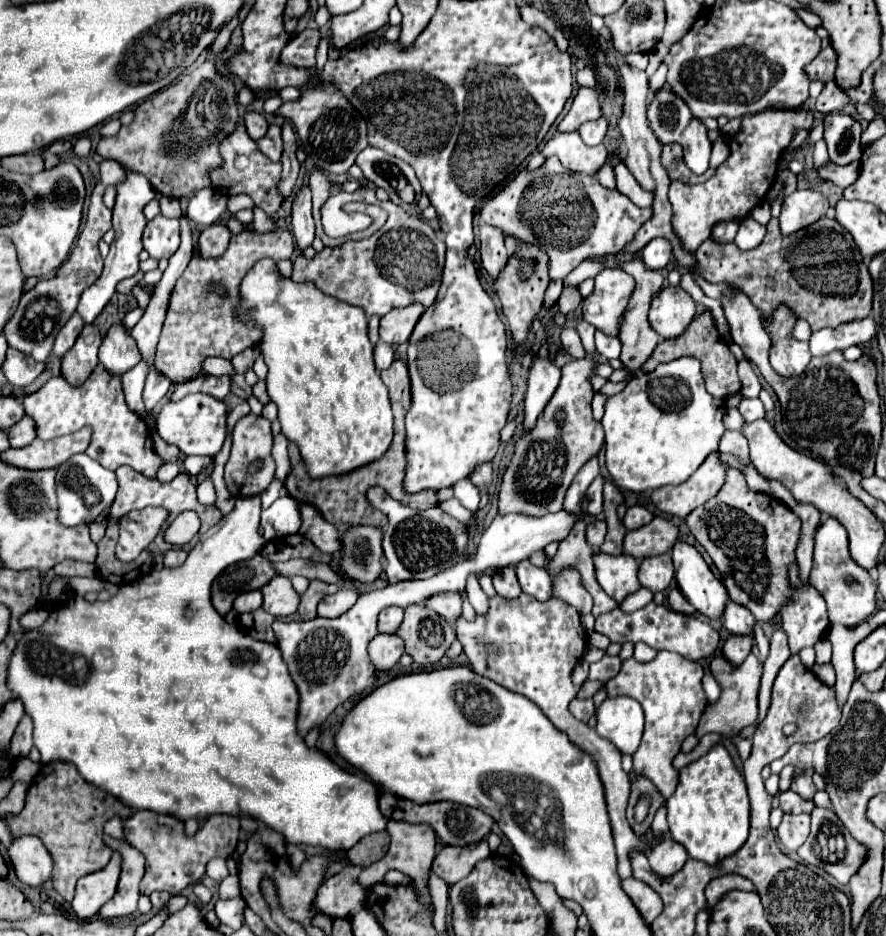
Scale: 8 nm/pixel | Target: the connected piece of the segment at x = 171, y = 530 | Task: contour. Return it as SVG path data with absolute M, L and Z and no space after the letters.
M184 511L167 527L165 541L185 545L193 539L193 535L197 535L200 525L200 519L194 511Z

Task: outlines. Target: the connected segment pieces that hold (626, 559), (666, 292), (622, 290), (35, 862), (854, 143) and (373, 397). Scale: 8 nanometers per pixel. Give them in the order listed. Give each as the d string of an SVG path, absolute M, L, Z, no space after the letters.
M601 551L593 553L593 565L595 565L595 577L601 589L613 597L615 601L623 601L627 595L641 589L641 583L637 579L637 561L627 555L605 555Z
M681 287L661 289L651 303L649 323L665 339L679 337L695 317L695 301Z
M603 269L595 277L593 293L583 299L583 319L609 337L619 337L619 321L635 289L631 275L619 269Z
M25 835L15 839L9 847L9 859L21 883L41 887L43 883L51 881L53 859L49 857L49 851L37 837Z
M833 111L825 115L825 143L829 157L837 165L847 165L861 157L861 125L847 113Z
M261 259L257 261L249 273L245 275L243 283L241 283L241 295L243 295L243 307L249 307L251 313L241 317L245 325L255 325L255 327L263 327L263 339L261 339L261 351L265 355L265 363L269 367L267 373L267 391L271 401L279 407L279 423L281 423L281 431L287 437L289 443L295 443L299 449L299 455L305 463L305 469L309 473L309 477L313 479L321 479L321 477L331 477L331 475L345 475L351 473L353 469L359 469L361 465L373 463L377 459L381 459L385 455L385 451L389 449L391 441L393 441L393 413L391 413L391 401L387 395L387 387L383 385L379 371L373 363L373 345L367 337L367 317L363 313L363 309L347 305L335 297L329 297L325 293L321 293L315 285L311 283L293 283L291 279L279 279L277 277L277 265L271 259Z

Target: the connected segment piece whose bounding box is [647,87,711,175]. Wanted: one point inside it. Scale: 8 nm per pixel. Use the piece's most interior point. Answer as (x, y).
(669, 117)

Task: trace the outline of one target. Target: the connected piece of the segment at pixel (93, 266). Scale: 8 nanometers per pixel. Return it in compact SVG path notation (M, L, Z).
M99 181L93 189L93 195L91 195L87 223L85 223L69 259L59 267L55 277L43 279L33 289L23 293L17 311L13 313L9 323L5 325L3 333L5 333L9 347L19 349L21 353L33 357L35 361L45 363L49 359L49 355L53 351L53 341L55 341L57 333L61 331L61 325L65 325L65 321L69 321L69 317L75 313L81 293L89 285L93 285L93 281L97 281L97 277L101 277L103 259L99 255L97 243L111 229L111 211L103 203L103 193L105 193L105 185Z

